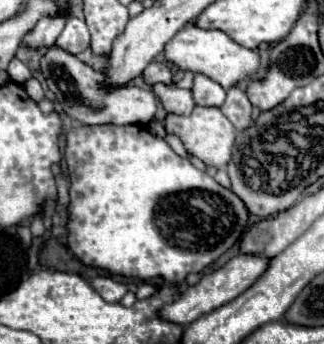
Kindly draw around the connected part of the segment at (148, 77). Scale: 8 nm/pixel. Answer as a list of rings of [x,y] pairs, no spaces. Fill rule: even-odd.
[[[153,61],[153,63],[149,63],[149,65],[145,67],[145,71],[143,71],[141,77],[143,77],[143,81],[145,81],[147,85],[171,83],[171,79],[173,79],[167,63],[163,63],[163,61]]]

